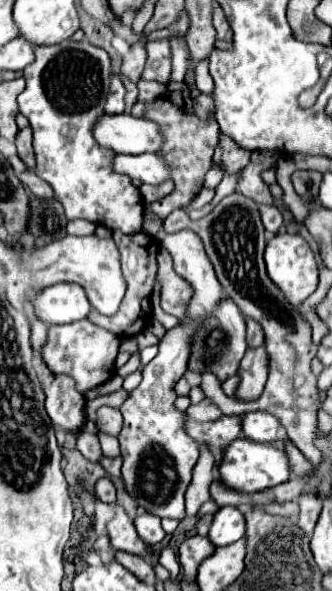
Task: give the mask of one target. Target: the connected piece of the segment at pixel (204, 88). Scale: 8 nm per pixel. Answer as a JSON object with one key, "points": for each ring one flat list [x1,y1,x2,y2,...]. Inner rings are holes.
{"points":[[202,61,196,67,196,79,194,81,196,81,198,91,202,91,202,93,212,93,214,91,214,81,212,81,212,77,208,73,208,61]]}

